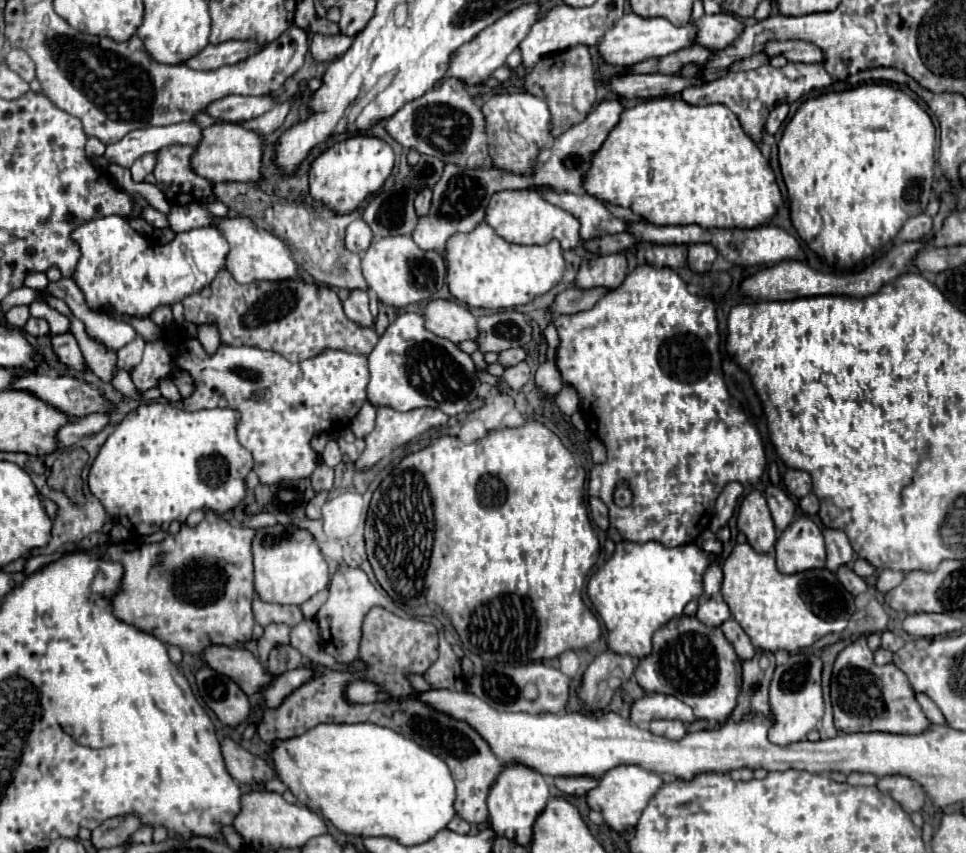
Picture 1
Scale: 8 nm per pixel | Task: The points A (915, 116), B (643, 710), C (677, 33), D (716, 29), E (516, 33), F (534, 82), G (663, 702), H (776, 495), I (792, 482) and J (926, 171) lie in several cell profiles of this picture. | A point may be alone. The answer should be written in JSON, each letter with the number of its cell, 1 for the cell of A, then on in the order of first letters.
{"A":1,"B":2,"C":3,"D":4,"E":5,"F":6,"G":2,"H":7,"I":8,"J":1}

